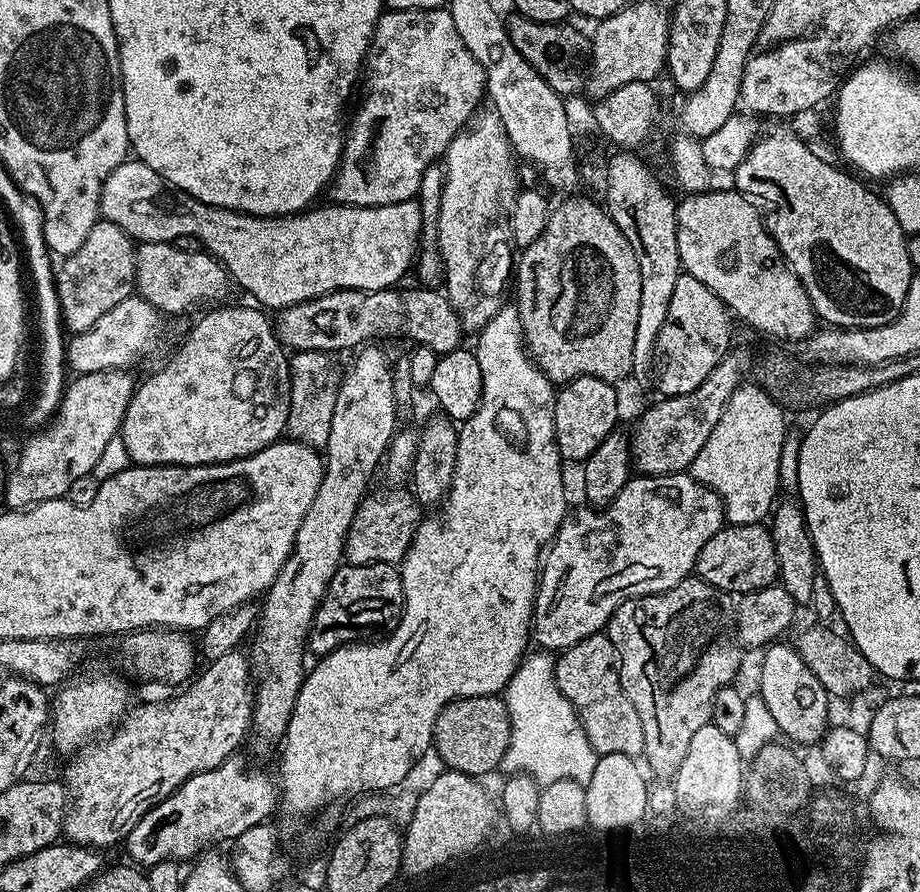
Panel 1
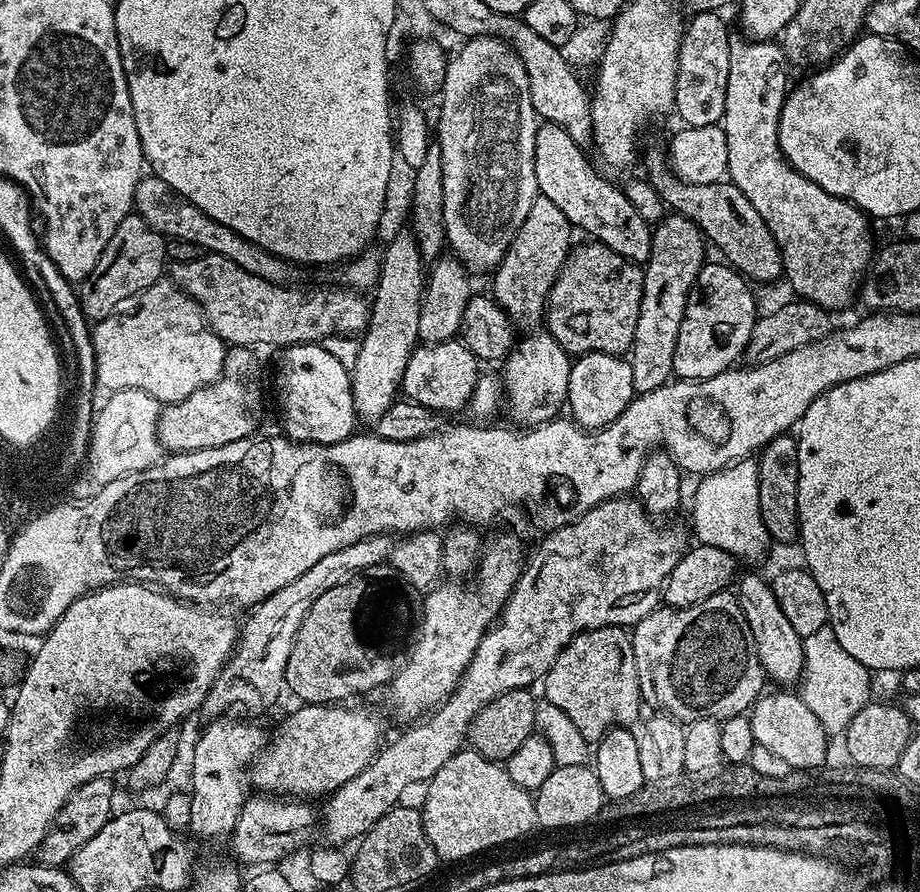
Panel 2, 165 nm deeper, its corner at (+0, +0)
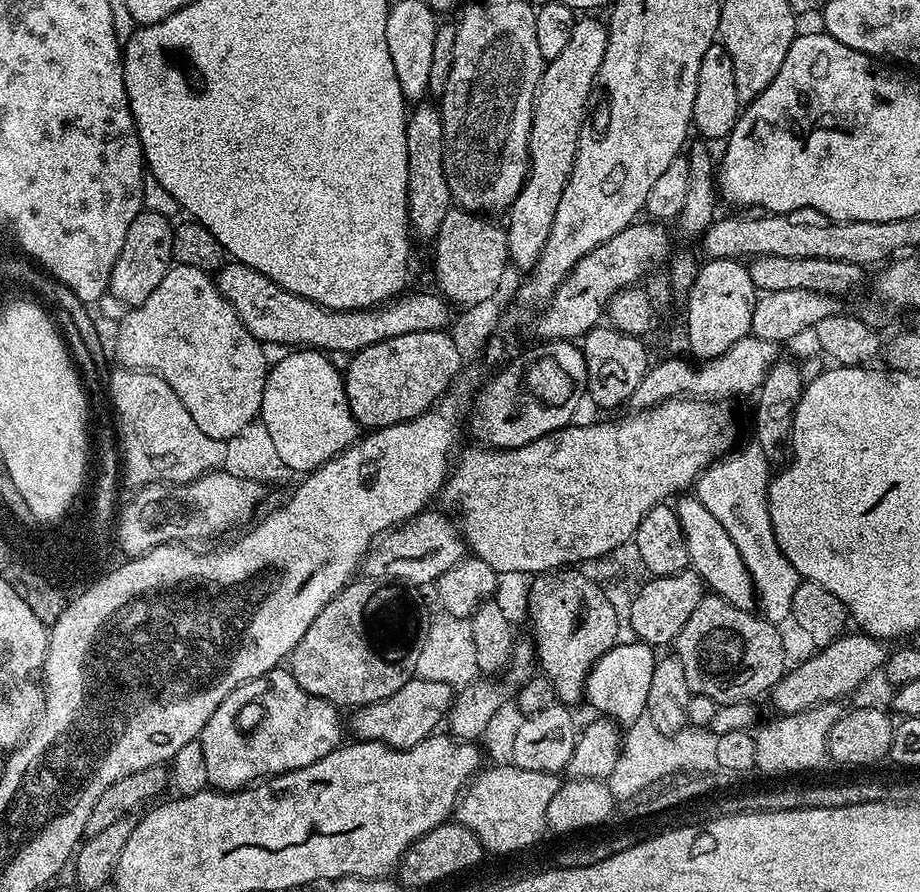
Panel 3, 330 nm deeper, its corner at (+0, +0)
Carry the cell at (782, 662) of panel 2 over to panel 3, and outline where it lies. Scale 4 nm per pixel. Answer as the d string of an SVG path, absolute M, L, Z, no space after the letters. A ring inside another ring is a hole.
M692 494L681 495L674 507L682 526L682 534L686 538L691 571L697 572L704 579L705 585L715 595L730 602L730 606L738 606L738 610L747 612L753 611L758 604L756 587L750 578L750 570L746 570L746 562L742 562L742 554L738 554L738 546L734 546L722 522L718 522L718 518L714 518L714 514L710 514L710 510L706 510L706 506L702 506L702 502Z

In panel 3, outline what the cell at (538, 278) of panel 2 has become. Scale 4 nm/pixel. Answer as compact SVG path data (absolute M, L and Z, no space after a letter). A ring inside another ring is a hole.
M580 18L562 54L547 61L540 86L536 90L536 102L532 105L528 177L524 180L518 198L514 198L512 207L506 212L508 259L517 269L531 270L535 267L542 248L546 246L546 238L550 238L550 226L554 226L554 213L558 210L562 190L566 190L566 182L572 173L578 138L590 107L592 87L596 85L596 75L606 54L607 41L608 29L603 19Z

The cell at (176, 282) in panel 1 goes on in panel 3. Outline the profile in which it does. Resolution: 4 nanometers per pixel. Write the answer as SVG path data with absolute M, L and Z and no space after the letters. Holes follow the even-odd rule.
M225 263L215 281L216 288L234 306L238 318L242 318L246 330L268 346L292 344L288 346L314 348L325 354L361 352L366 346L374 346L374 342L386 342L386 338L398 338L402 334L443 332L454 319L448 301L435 291L416 292L413 296L402 294L374 308L330 310L298 294L290 294L290 290L266 278L266 274L245 264Z

